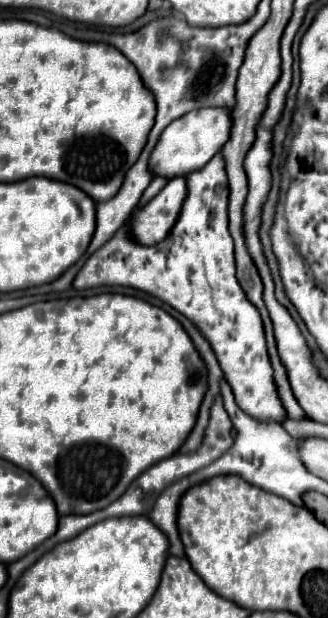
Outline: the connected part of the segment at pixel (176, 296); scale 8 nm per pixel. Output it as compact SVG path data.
M223 154L213 156L203 168L191 172L191 176L187 176L187 184L189 194L183 204L181 216L167 236L173 242L165 238L155 246L143 246L133 240L129 222L125 222L125 226L115 232L115 236L85 262L85 266L73 280L73 288L83 290L101 284L131 286L167 302L169 306L185 314L193 324L197 324L203 336L211 342L211 348L221 364L225 380L233 388L239 408L243 408L243 412L247 414L251 412L249 416L259 416L259 420L283 424L283 420L287 418L287 410L283 408L277 394L273 368L267 356L263 320L259 310L247 300L235 276L233 240L227 228L229 184L223 168Z

